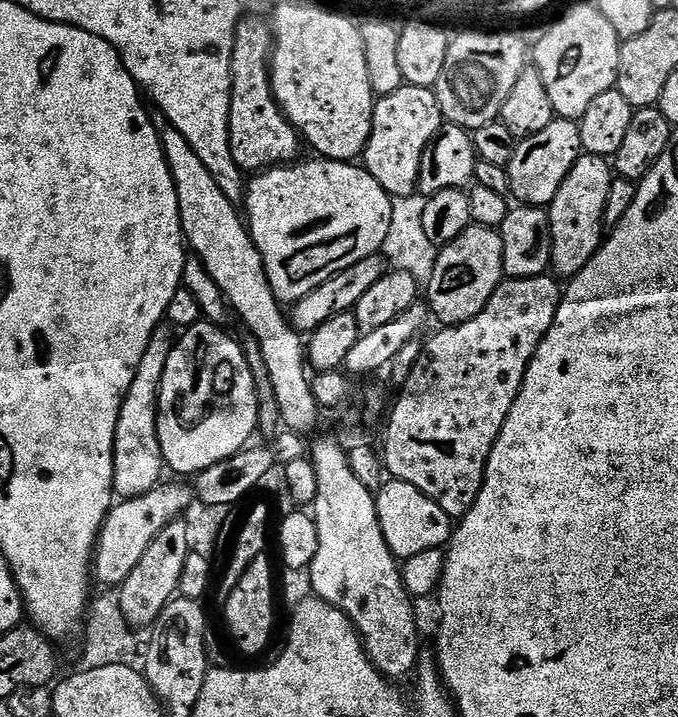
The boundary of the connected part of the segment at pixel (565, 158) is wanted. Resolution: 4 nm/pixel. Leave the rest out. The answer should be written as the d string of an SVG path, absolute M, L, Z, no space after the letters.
M553 118L550 126L545 126L538 134L519 141L514 150L514 158L508 163L510 193L517 196L524 206L547 206L558 194L558 186L566 182L566 174L582 154L580 146L580 125L575 120Z

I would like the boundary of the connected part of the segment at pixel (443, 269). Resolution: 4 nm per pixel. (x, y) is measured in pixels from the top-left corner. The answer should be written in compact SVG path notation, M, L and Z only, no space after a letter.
M473 226L467 228L454 242L443 245L437 254L437 262L434 263L434 274L431 275L430 282L426 287L426 304L430 309L431 315L436 316L444 326L461 324L476 315L484 309L486 302L494 294L494 290L505 279L504 263L502 262L502 238L499 231L494 228L481 228Z

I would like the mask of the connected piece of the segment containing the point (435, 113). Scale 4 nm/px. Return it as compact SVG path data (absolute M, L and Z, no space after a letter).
M404 83L398 90L394 90L394 94L376 100L370 138L362 157L363 167L387 190L389 196L413 195L417 191L422 154L441 126L442 117L435 91Z

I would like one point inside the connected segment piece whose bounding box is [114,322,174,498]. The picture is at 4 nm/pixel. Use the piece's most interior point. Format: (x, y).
(138, 463)

